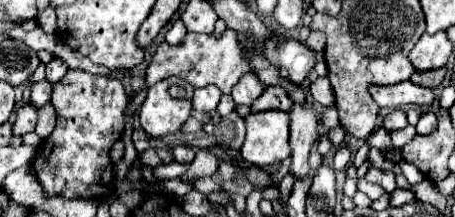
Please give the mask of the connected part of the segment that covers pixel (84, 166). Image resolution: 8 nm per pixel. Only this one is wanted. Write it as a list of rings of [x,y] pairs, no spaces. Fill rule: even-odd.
[[[70,69],[62,81],[54,83],[52,105],[58,113],[58,123],[56,129],[50,133],[50,137],[36,147],[36,151],[40,153],[36,153],[34,165],[30,165],[46,197],[60,195],[66,199],[82,197],[82,199],[100,201],[112,195],[116,177],[114,177],[114,163],[110,159],[110,149],[124,131],[124,111],[128,101],[130,97],[126,95],[120,79],[112,75],[92,75],[80,69]]]

